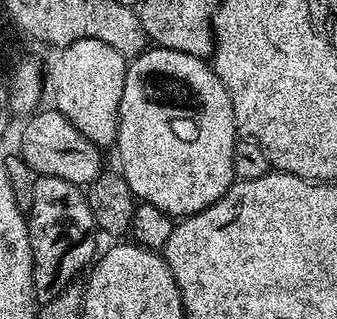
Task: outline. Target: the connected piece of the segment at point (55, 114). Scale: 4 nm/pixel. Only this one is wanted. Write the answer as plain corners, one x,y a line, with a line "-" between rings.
40,110
28,122
24,133
20,136
18,152
37,176
66,178
66,182
74,182
81,186
91,184
94,178
100,176
101,149
97,148
94,142
87,140
62,113
55,110
49,110
49,112

